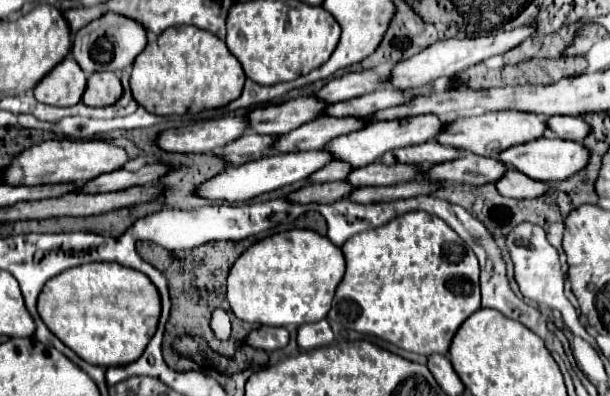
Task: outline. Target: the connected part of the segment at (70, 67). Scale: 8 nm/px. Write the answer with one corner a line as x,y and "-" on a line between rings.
69,54
37,86
35,98
49,106
75,106
85,90
85,74

